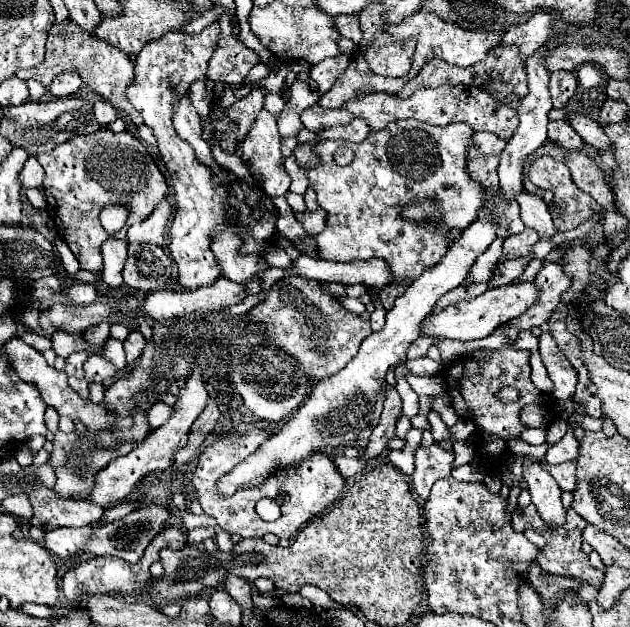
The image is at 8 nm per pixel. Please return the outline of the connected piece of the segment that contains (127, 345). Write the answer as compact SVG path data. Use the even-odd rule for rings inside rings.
M131 330L127 340L123 342L123 348L125 348L125 356L127 356L127 364L133 364L135 360L139 360L139 356L143 354L143 348L145 348L145 338L139 330Z

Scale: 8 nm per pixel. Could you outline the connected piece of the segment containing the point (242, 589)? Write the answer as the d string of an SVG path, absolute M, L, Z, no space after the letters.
M229 576L229 578L225 580L225 590L237 600L237 604L239 604L241 608L255 608L255 610L259 610L259 608L251 602L251 586L249 586L247 580L237 578L237 576Z

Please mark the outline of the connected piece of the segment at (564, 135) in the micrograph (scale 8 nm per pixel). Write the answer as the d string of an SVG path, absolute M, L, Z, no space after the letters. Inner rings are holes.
M563 120L549 122L549 140L555 140L559 146L567 150L581 150L583 146L581 138L577 138L577 134L573 134L573 128Z

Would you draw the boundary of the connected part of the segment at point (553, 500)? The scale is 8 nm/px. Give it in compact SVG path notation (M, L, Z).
M523 464L523 478L529 484L533 504L537 506L541 518L549 524L563 524L565 508L561 504L561 488L555 478L543 468L543 464Z

